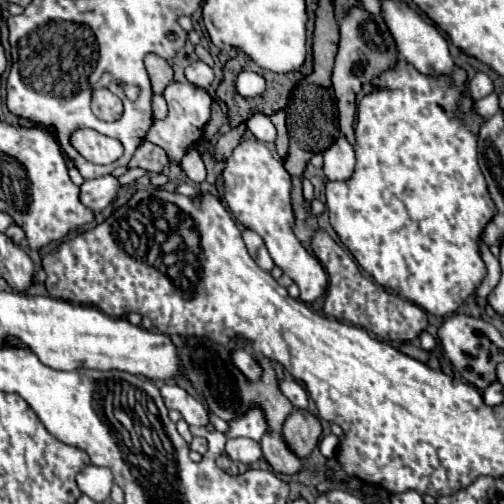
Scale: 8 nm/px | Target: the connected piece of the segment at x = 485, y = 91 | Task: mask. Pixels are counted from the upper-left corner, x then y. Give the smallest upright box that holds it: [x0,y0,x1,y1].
[468,72,494,100]

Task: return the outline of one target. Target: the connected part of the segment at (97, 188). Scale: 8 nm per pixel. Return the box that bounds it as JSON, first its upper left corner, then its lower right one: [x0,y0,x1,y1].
[80,176,118,212]

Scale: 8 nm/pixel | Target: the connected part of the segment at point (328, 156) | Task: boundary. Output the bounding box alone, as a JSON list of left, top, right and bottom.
[324,136,354,180]

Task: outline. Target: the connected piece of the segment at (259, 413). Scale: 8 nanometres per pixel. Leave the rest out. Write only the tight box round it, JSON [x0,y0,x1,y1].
[224,406,268,440]

